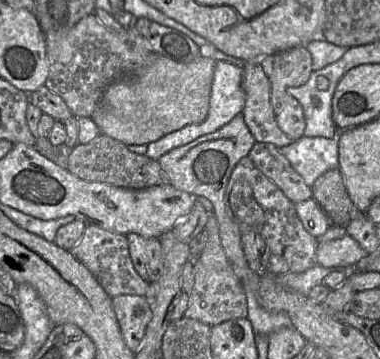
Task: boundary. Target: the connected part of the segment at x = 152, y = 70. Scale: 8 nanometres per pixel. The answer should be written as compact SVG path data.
M153 52L149 63L136 76L114 80L106 87L91 118L102 134L125 145L147 145L187 125L202 123L209 111L215 64L216 60L202 55L191 62L181 63Z

